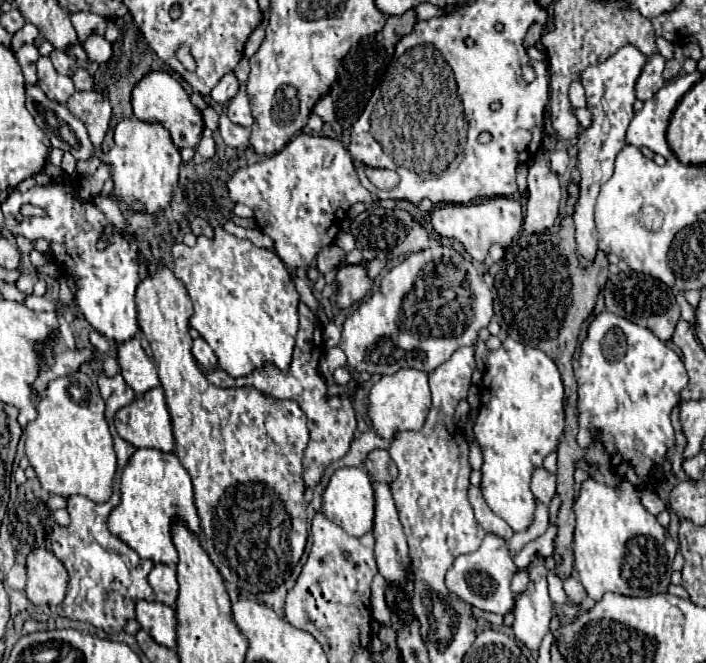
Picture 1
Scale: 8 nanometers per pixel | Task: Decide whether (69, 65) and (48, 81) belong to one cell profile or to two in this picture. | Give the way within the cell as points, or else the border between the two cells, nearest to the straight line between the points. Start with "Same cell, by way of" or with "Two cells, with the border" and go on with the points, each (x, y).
Two cells, with the border (49, 56), (49, 59), (51, 60), (51, 63), (53, 64), (55, 71), (57, 71), (59, 75), (66, 75), (67, 77), (72, 78)

